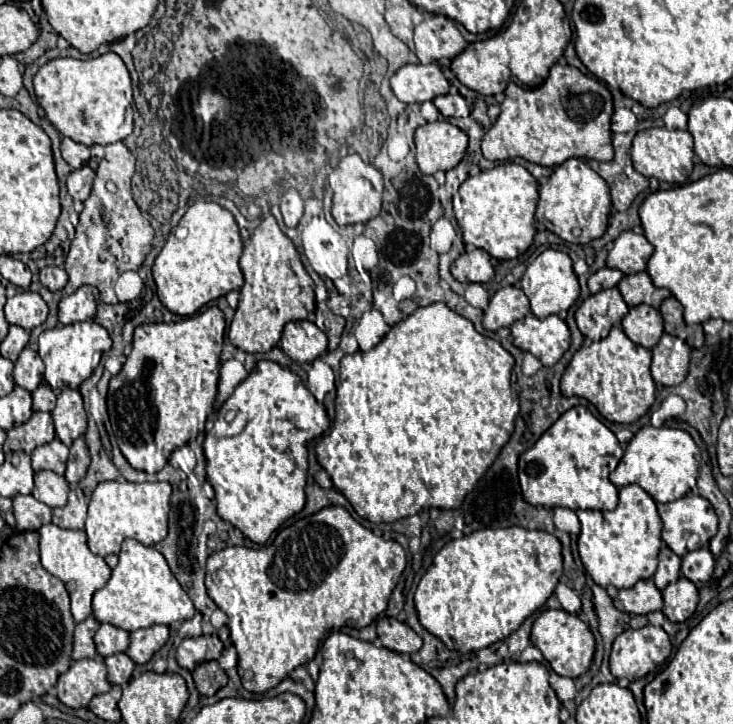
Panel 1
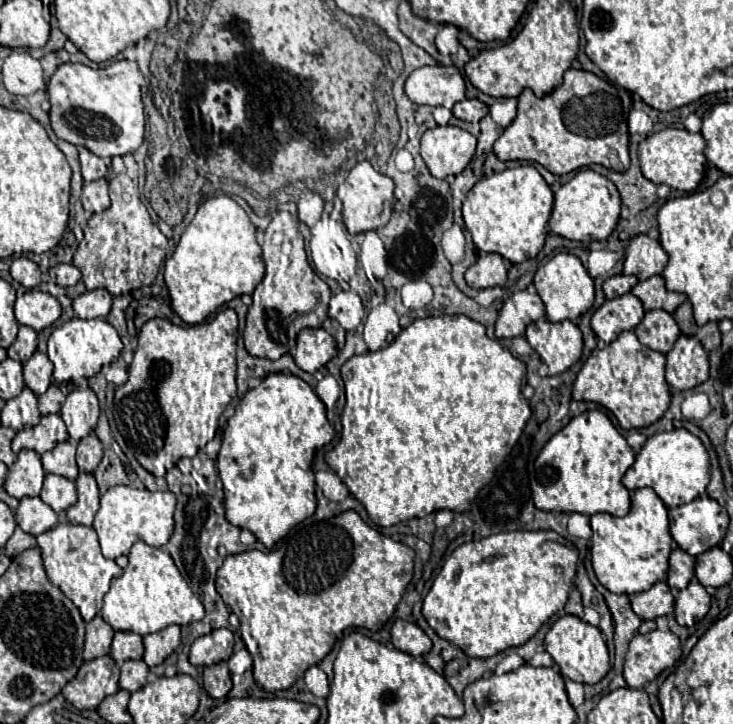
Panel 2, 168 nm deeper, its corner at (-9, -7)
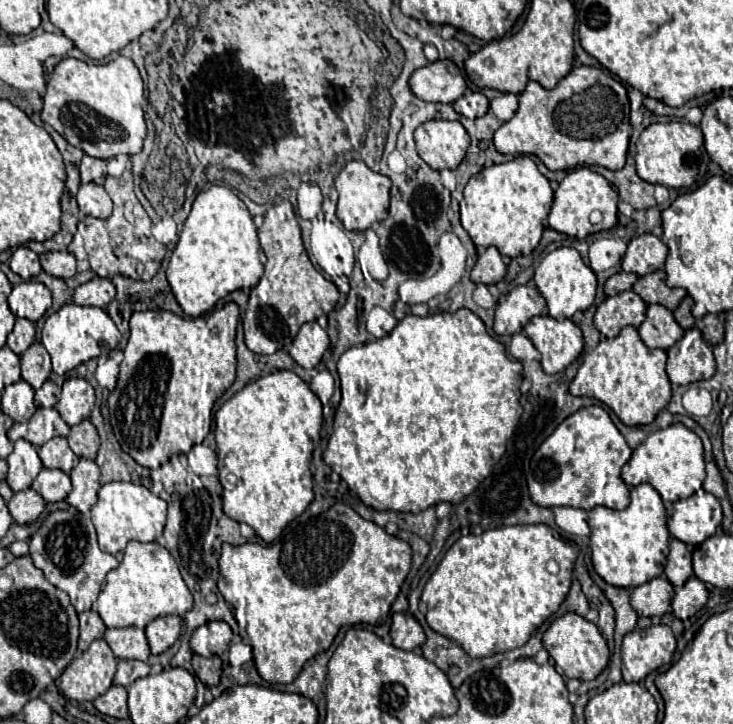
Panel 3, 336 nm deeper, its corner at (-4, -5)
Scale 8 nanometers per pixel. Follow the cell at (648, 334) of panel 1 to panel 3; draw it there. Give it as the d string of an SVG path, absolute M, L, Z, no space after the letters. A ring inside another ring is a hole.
M649 305L647 317L639 327L639 335L647 347L669 349L685 331L673 319L673 313L663 305Z

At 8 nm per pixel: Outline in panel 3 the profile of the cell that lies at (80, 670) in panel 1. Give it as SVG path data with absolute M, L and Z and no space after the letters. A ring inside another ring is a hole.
M95 639L61 673L57 687L71 701L93 701L113 685L117 657L105 643Z

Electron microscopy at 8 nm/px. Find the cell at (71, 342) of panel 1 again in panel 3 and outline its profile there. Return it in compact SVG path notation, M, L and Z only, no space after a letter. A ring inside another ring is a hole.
M75 303L63 305L59 311L49 315L45 325L43 325L41 335L43 335L41 343L49 351L51 361L53 361L53 371L57 375L65 375L71 369L79 367L81 363L85 363L93 357L107 355L111 349L117 347L117 343L121 339L119 329L115 327L113 319L107 315L105 309L81 307L81 305L75 305Z

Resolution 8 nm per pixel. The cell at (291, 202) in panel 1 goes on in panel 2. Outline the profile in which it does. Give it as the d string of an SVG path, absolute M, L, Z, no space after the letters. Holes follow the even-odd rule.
M308 189L302 191L302 195L298 199L298 219L300 219L300 223L306 223L308 227L312 227L318 221L322 207L324 207L324 201L322 201L320 195L316 195Z

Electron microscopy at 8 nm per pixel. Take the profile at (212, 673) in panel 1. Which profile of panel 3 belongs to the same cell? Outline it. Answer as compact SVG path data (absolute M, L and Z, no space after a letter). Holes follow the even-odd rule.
M193 655L193 671L195 675L209 687L219 683L219 675L221 675L221 659L217 655L213 657L201 657L201 655Z

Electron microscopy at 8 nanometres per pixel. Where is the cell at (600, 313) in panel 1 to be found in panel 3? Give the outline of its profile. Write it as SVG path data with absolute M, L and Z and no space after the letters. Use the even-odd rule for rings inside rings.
M635 291L607 297L595 311L595 327L605 337L617 337L627 325L639 327L645 321L647 303Z

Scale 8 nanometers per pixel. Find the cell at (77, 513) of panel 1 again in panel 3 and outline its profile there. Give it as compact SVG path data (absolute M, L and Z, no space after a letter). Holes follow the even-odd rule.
M79 459L79 463L69 473L73 489L67 497L69 505L81 511L83 515L89 515L89 509L93 503L97 503L97 491L99 491L99 467L93 459Z

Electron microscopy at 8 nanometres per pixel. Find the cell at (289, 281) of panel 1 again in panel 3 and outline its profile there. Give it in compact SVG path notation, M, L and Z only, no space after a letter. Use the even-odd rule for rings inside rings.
M283 199L269 207L265 221L259 227L259 241L267 255L265 273L261 281L253 287L249 297L249 307L243 317L245 343L251 351L271 355L279 349L289 349L303 323L315 321L335 309L339 291L325 279L309 261L301 239L301 227L297 223L293 205Z

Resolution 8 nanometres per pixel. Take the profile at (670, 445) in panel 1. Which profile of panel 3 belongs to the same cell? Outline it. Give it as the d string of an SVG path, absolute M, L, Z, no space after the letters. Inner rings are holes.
M673 423L667 429L659 429L651 433L645 439L645 443L641 443L633 451L631 459L623 467L621 477L631 487L641 485L641 483L653 485L659 491L663 501L687 499L697 489L701 489L705 481L705 461L703 461L701 439L683 423Z

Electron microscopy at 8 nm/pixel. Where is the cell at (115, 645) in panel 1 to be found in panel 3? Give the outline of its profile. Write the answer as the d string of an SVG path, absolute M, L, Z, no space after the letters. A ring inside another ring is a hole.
M123 627L123 629L107 629L105 641L109 643L111 651L119 659L139 659L147 661L151 655L149 643L143 629L137 627Z

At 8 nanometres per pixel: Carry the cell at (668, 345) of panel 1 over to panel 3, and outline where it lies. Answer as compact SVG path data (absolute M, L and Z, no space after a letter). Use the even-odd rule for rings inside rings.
M689 329L667 349L667 375L673 385L689 385L715 375L715 357L709 343L705 343L699 329Z

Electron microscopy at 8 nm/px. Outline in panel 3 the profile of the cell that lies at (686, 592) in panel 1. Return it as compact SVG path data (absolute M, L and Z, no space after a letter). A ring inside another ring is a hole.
M691 577L683 587L677 589L673 597L673 613L679 619L689 619L707 603L707 587L701 579Z

